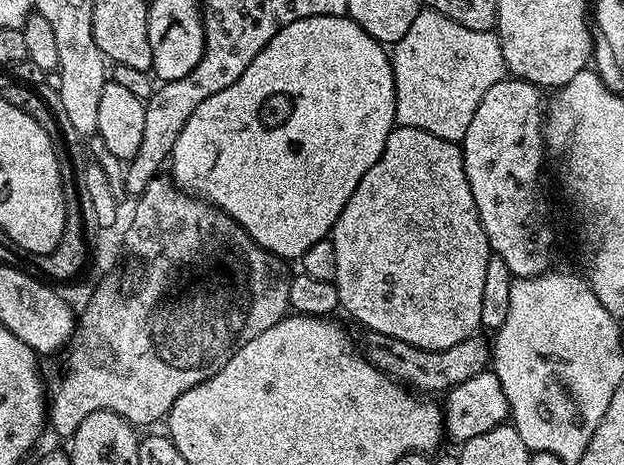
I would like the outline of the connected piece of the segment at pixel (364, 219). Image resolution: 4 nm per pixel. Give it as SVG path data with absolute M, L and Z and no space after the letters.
M395 127L388 135L388 143L384 143L380 160L368 167L364 179L360 179L360 187L356 187L356 191L352 191L352 199L344 203L344 211L340 211L328 240L333 243L336 251L336 275L333 283L338 289L341 312L355 317L363 325L363 330L395 337L417 349L431 349L437 353L441 349L456 347L456 343L479 332L480 299L484 296L484 275L488 275L491 251L488 239L484 235L484 227L480 223L480 215L476 211L476 199L472 199L472 187L468 187L468 175L464 171L462 147L459 142L440 139L416 127Z

